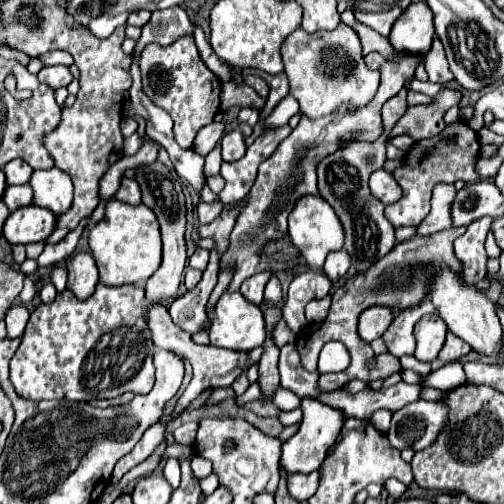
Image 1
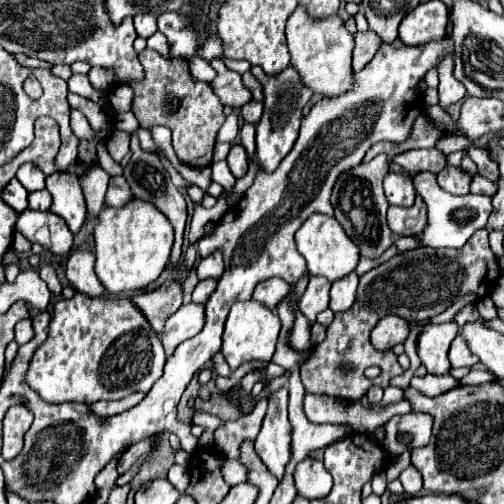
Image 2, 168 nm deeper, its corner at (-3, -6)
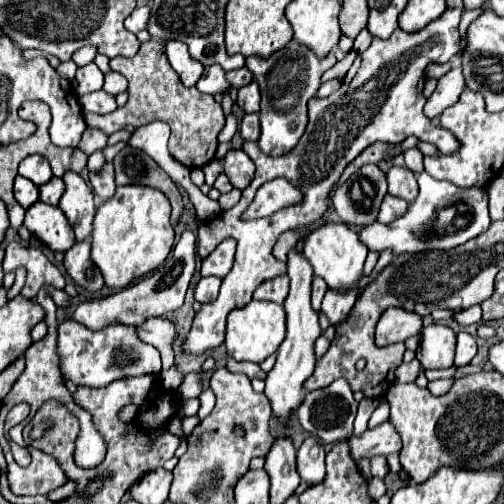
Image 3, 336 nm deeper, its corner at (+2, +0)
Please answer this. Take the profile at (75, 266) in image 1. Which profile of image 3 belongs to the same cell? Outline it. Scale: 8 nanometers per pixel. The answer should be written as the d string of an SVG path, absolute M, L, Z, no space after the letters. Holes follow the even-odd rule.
M87 240L73 244L65 252L63 266L75 284L83 286L85 290L97 292L103 288L103 276L99 274L99 268L91 262L89 250L91 250L91 244Z

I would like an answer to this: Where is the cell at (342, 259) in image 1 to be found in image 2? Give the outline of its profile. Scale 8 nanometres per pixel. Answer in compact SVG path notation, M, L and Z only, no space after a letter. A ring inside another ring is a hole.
M356 272L334 282L332 290L330 290L330 310L332 312L346 312L348 308L352 308L352 304L356 300L356 288L358 288L358 274Z

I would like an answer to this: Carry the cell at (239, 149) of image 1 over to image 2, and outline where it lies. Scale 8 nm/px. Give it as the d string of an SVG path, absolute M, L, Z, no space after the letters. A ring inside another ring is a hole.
M232 146L230 154L228 154L228 164L230 164L232 174L236 178L242 178L248 172L248 156L246 156L246 150L242 146Z

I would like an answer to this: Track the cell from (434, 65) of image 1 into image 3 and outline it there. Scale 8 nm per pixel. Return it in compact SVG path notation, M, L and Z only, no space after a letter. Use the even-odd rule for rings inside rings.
M451 68L445 76L439 78L435 92L429 96L429 100L425 104L425 114L429 118L439 116L445 108L449 108L451 104L457 102L463 88L465 88L465 80L461 74L461 68Z

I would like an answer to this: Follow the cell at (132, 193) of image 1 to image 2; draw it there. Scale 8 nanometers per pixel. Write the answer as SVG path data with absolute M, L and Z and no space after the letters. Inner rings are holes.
M112 176L108 184L108 192L106 192L106 206L122 208L124 204L128 204L128 200L132 200L132 192L124 176Z

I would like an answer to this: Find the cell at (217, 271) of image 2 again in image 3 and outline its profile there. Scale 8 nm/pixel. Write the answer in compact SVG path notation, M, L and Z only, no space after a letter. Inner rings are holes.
M225 238L207 258L203 258L201 276L219 276L219 278L223 278L231 270L235 244L237 242L233 238Z

